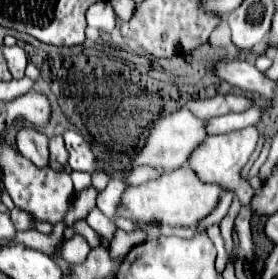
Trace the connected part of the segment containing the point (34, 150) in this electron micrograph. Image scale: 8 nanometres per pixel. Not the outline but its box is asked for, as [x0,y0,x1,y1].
[17,126,49,166]

